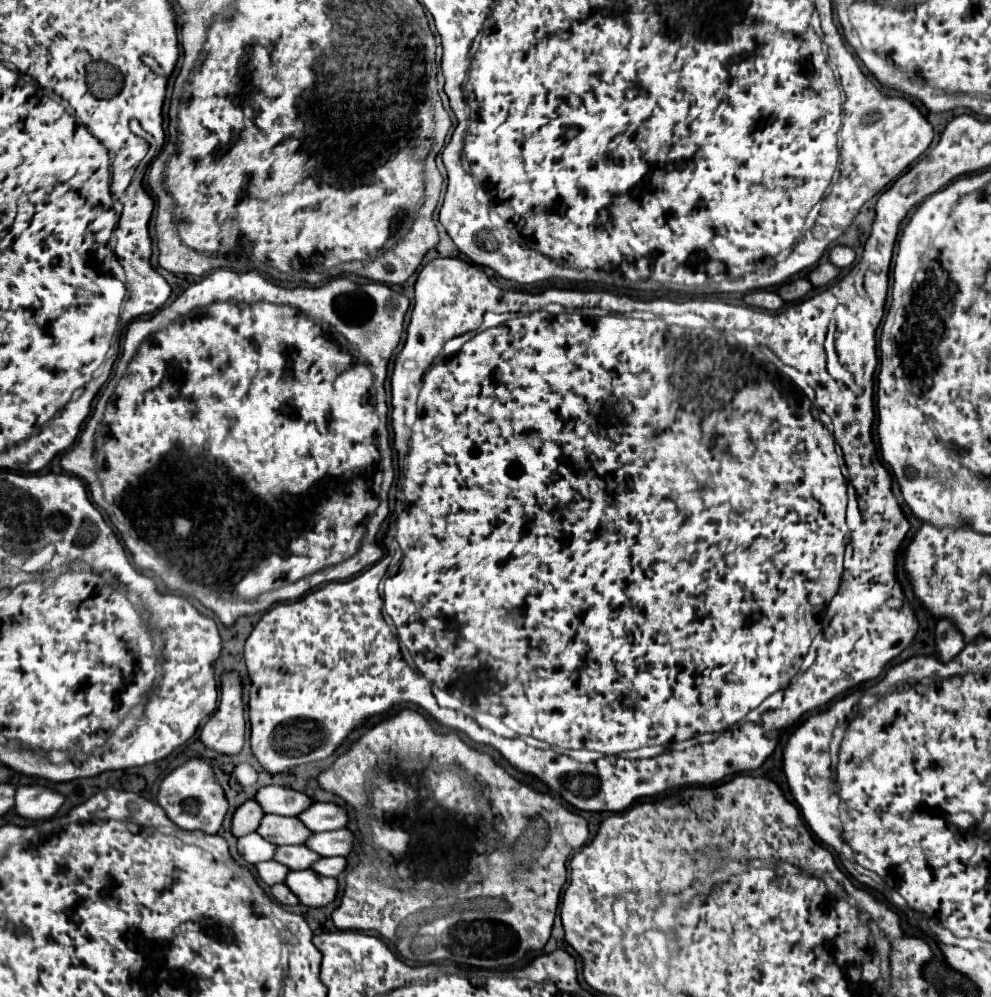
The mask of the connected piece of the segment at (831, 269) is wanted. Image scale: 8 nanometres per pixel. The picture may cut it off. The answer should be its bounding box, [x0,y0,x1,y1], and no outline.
[809,262,839,286]

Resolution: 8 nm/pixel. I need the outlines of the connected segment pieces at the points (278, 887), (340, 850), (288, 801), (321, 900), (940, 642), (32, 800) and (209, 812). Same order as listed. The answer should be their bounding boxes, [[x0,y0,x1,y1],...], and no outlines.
[[271,884,299,906],[305,828,353,856],[255,786,313,816],[285,868,337,908],[935,618,965,662],[15,784,65,820],[157,758,229,834]]

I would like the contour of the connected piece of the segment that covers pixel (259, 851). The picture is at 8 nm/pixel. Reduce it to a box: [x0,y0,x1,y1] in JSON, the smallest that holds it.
[237,832,277,864]

